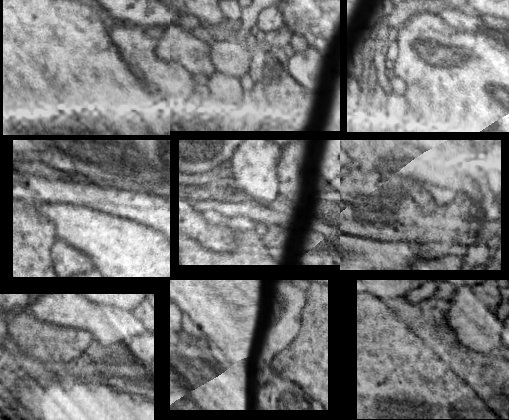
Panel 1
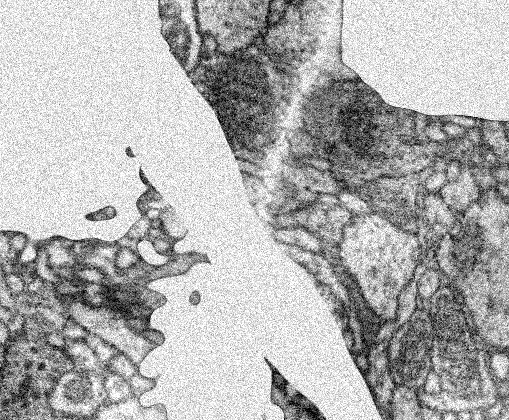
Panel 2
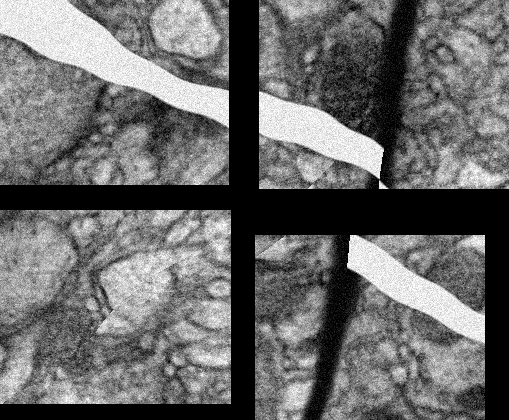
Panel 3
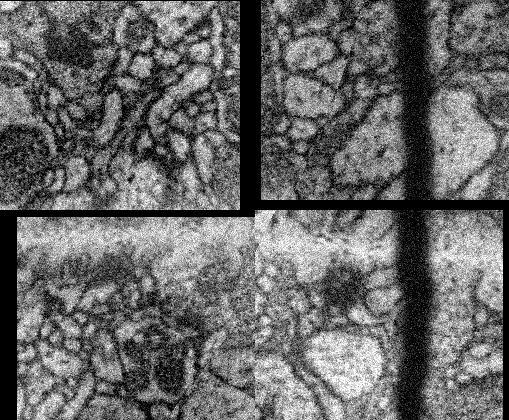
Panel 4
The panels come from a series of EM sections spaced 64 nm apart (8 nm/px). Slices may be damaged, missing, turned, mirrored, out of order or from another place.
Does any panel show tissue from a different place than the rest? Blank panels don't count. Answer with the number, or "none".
1

